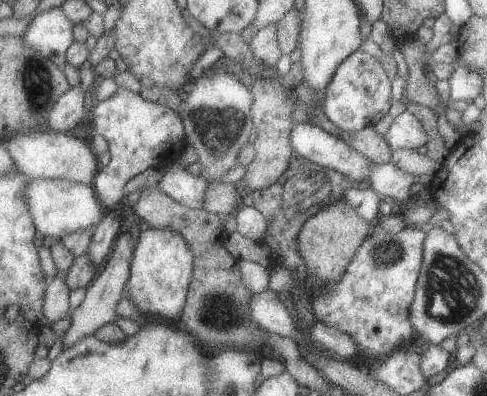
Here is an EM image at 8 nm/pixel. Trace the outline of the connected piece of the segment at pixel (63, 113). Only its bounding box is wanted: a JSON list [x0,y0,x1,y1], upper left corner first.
[45,86,84,133]

